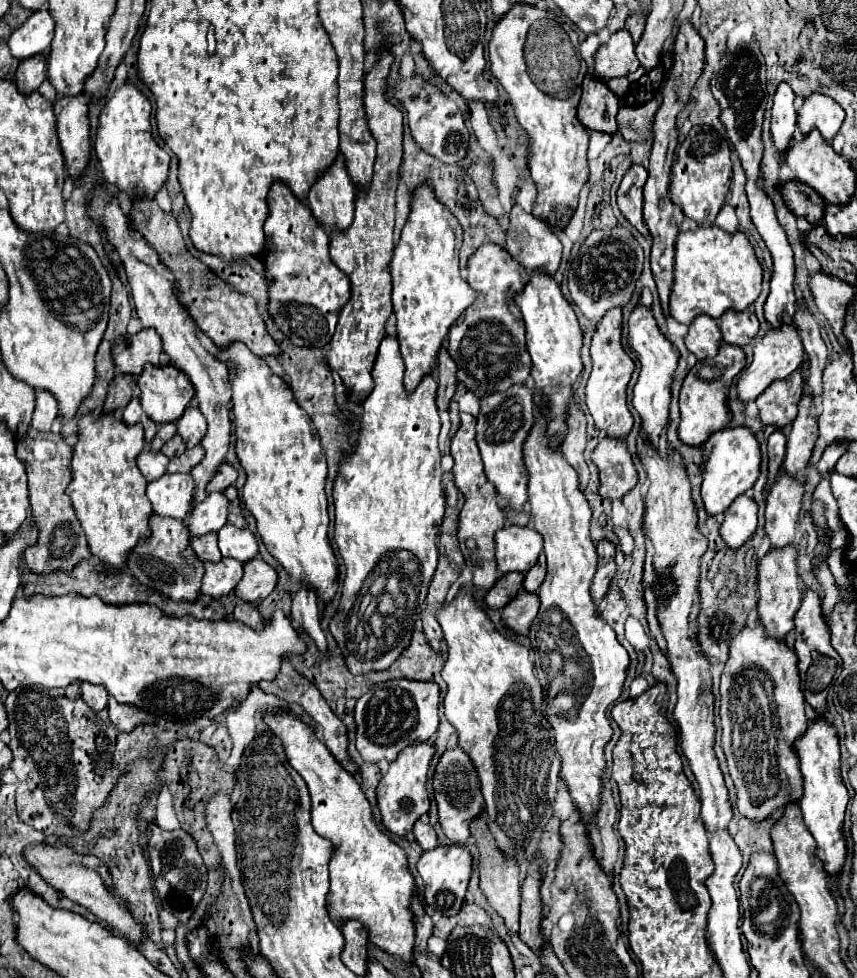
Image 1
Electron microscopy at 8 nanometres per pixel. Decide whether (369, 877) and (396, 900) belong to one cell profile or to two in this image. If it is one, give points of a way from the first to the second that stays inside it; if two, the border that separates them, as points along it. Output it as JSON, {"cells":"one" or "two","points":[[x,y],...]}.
{"cells":"one","points":[[382,886]]}

